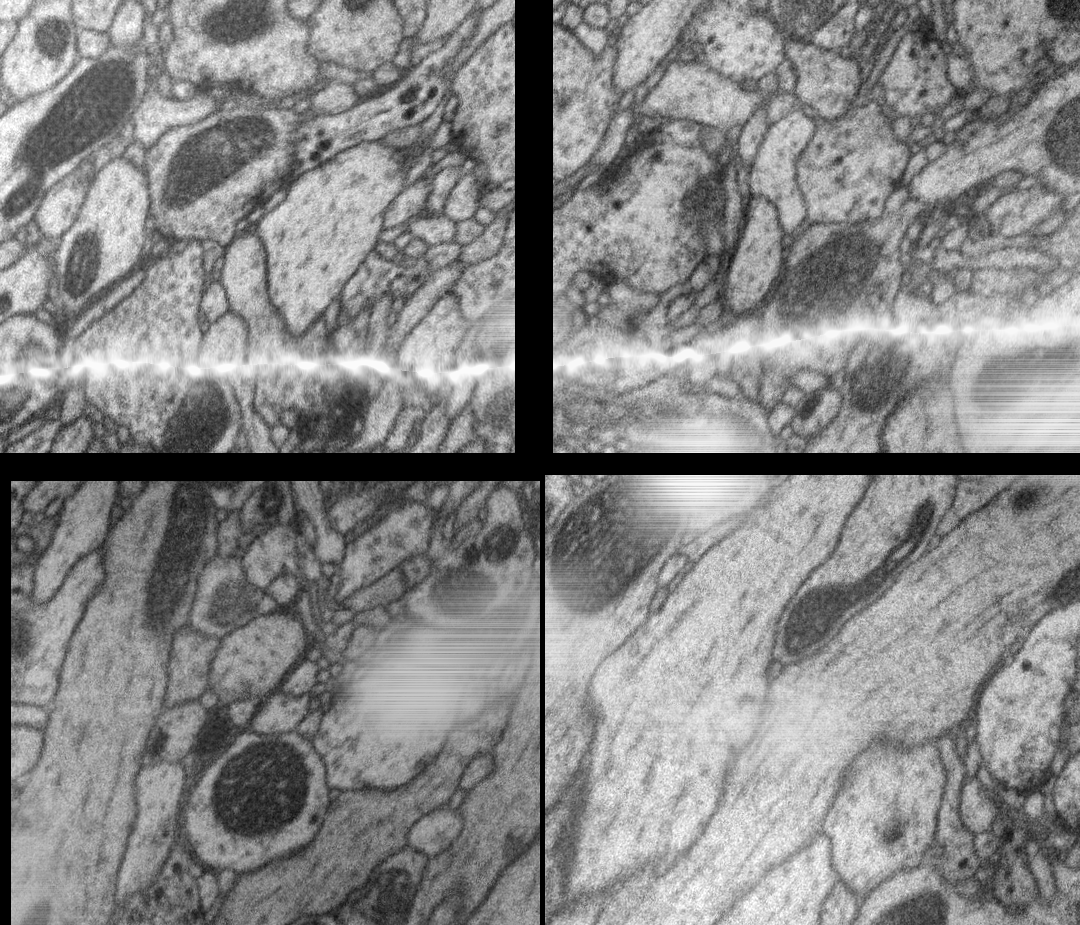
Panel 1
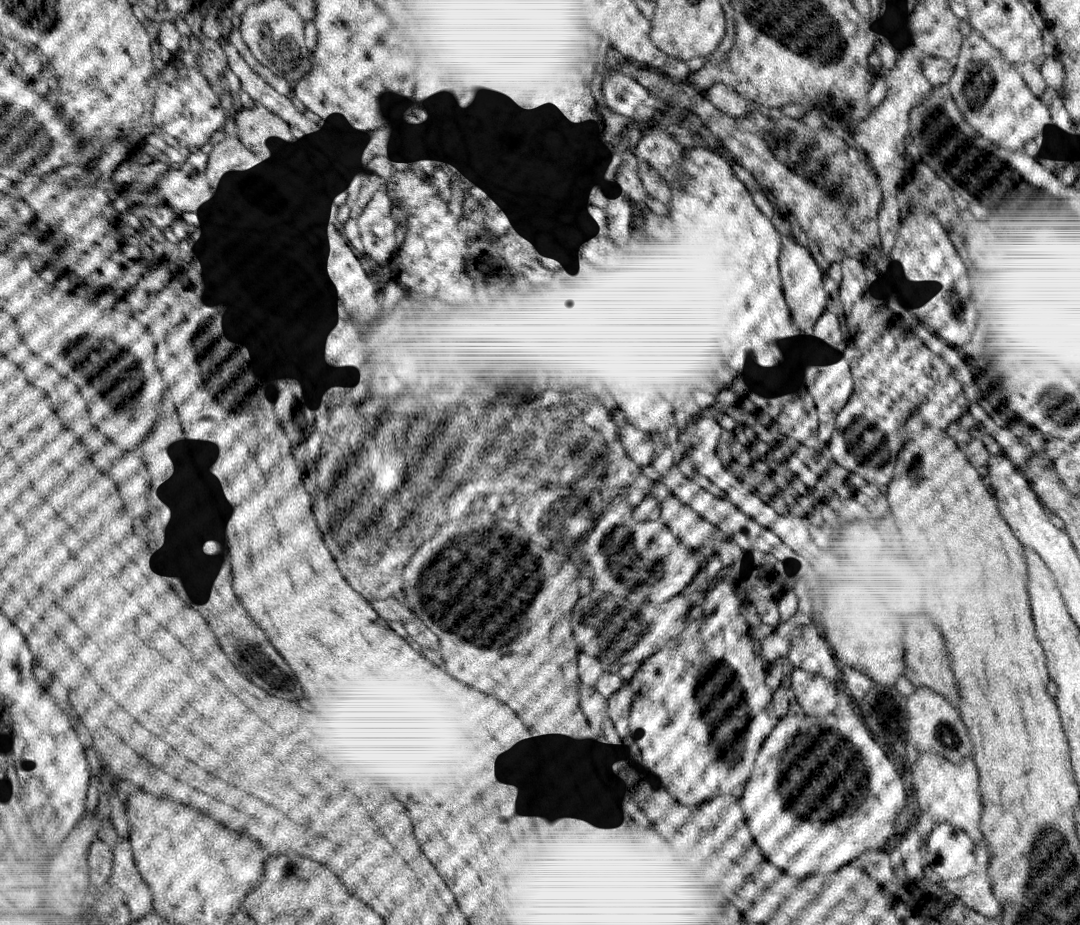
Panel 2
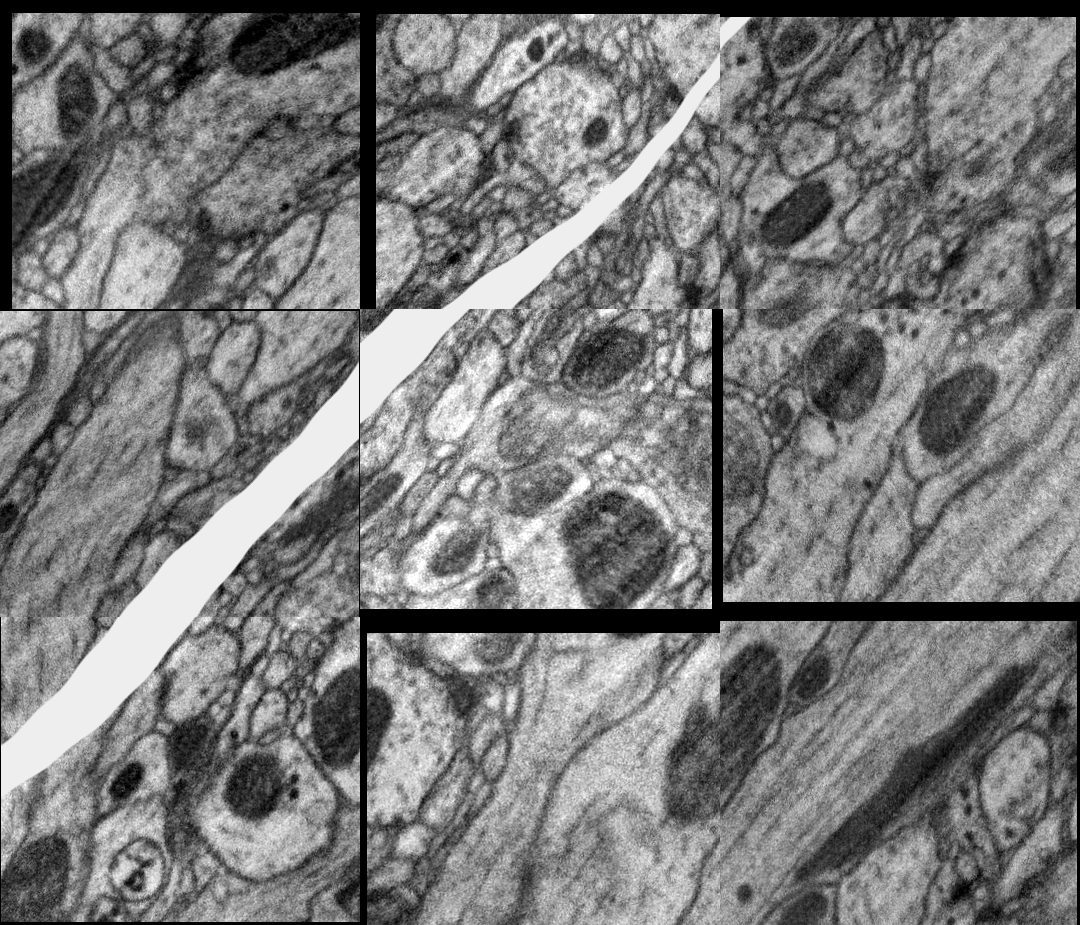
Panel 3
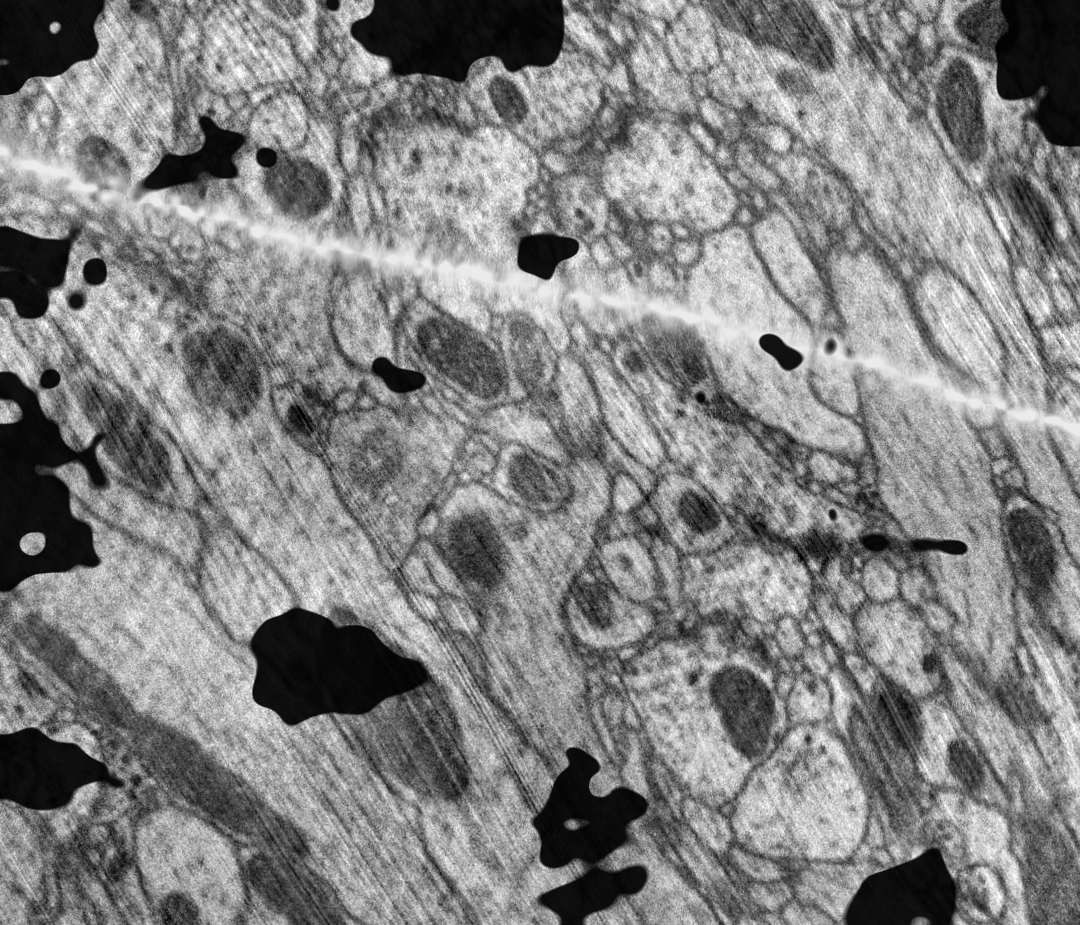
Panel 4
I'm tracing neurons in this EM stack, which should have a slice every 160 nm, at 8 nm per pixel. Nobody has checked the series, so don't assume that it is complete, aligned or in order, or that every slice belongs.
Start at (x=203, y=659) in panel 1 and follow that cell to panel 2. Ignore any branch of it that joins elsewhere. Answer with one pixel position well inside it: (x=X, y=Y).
(x=926, y=664)

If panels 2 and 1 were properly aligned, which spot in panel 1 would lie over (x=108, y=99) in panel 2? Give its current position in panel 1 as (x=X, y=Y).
(x=996, y=85)

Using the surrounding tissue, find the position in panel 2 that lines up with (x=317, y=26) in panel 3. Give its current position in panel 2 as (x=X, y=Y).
(x=780, y=21)

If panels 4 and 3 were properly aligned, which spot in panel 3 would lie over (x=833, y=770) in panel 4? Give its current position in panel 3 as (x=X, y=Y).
(x=252, y=790)

